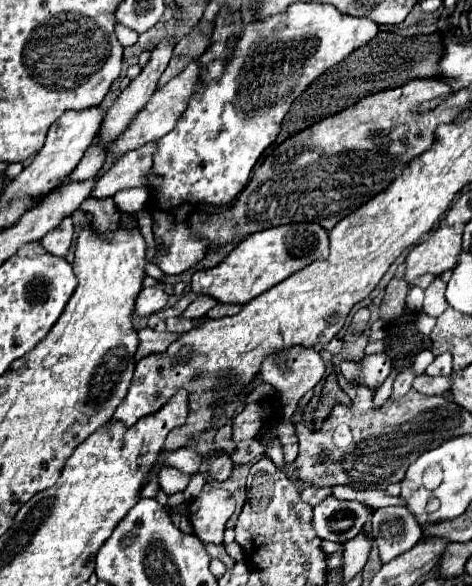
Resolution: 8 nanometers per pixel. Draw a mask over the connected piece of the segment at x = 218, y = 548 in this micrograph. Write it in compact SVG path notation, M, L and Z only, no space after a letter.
M202 543L202 545L204 545L204 547L206 547L206 551L210 553L210 557L220 559L220 561L226 565L226 569L234 567L234 559L224 551L224 545L214 545L214 543Z

